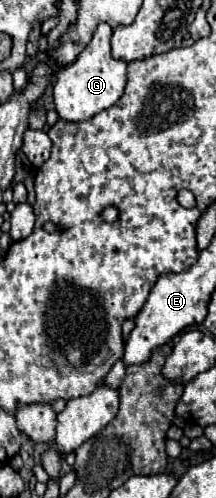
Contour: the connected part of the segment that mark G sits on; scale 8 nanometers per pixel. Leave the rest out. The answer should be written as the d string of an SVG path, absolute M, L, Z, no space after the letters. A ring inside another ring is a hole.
M98 24L92 40L82 48L74 62L66 64L54 84L54 104L62 120L82 122L94 118L98 112L114 106L126 88L126 62L112 58L110 54L112 28L108 24Z

